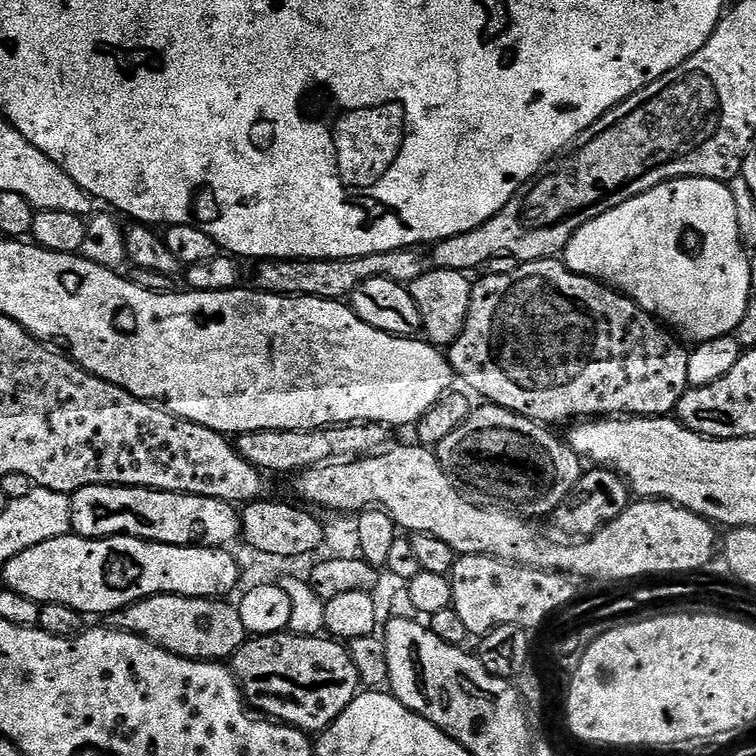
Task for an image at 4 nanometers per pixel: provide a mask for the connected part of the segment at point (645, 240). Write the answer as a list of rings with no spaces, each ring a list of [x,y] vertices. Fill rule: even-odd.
[[[689,176],[678,180],[665,180],[657,188],[651,188],[640,196],[632,196],[626,202],[622,202],[622,206],[586,222],[570,238],[570,242],[562,253],[562,259],[565,266],[570,270],[574,270],[583,276],[589,276],[592,280],[599,280],[601,284],[607,284],[608,287],[629,296],[639,308],[655,316],[661,325],[667,326],[677,333],[685,332],[692,339],[692,342],[703,342],[733,335],[736,327],[742,322],[748,301],[753,299],[754,296],[754,292],[752,292],[752,268],[748,265],[747,255],[749,256],[749,253],[739,238],[738,214],[735,210],[735,202],[731,196],[729,185],[718,180],[703,180],[701,176]]]

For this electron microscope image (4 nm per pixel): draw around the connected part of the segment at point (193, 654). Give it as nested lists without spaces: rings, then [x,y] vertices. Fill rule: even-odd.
[[[147,596],[111,613],[111,627],[154,642],[170,654],[191,660],[224,662],[244,645],[246,633],[239,607],[224,598],[206,596]]]

